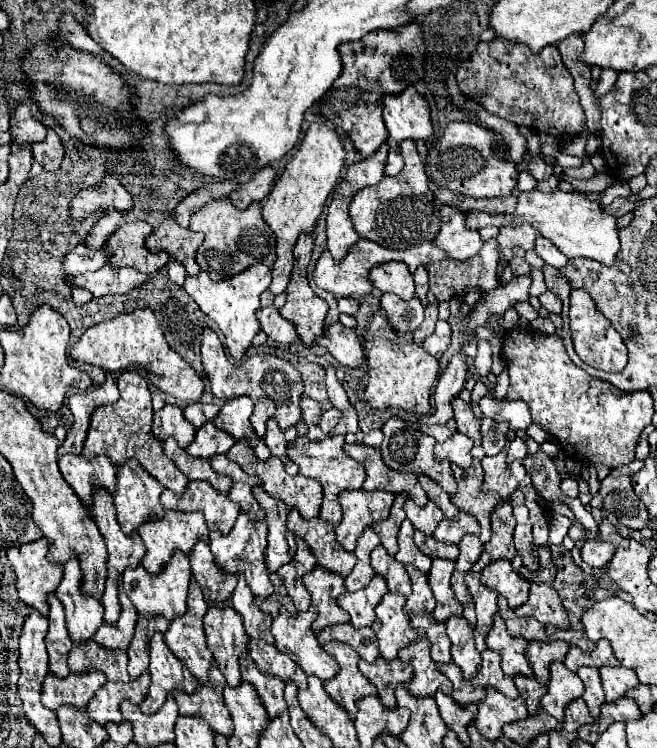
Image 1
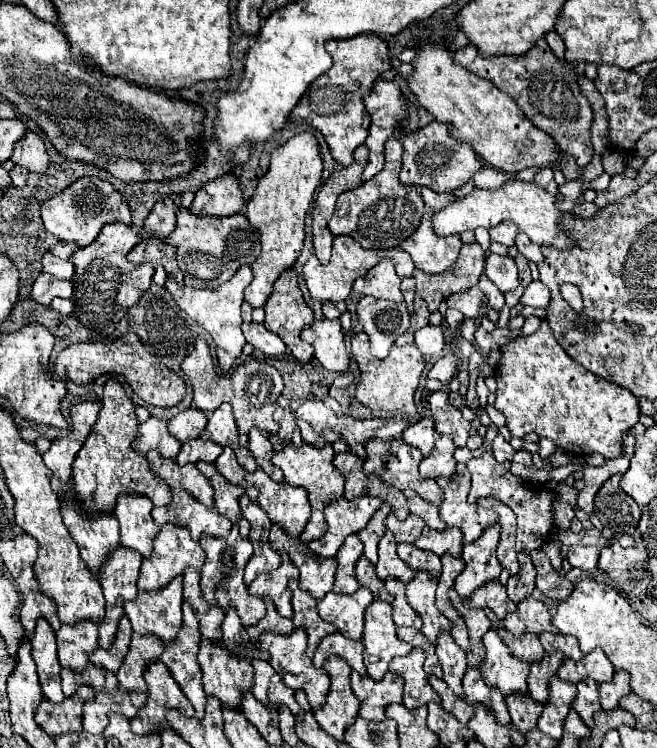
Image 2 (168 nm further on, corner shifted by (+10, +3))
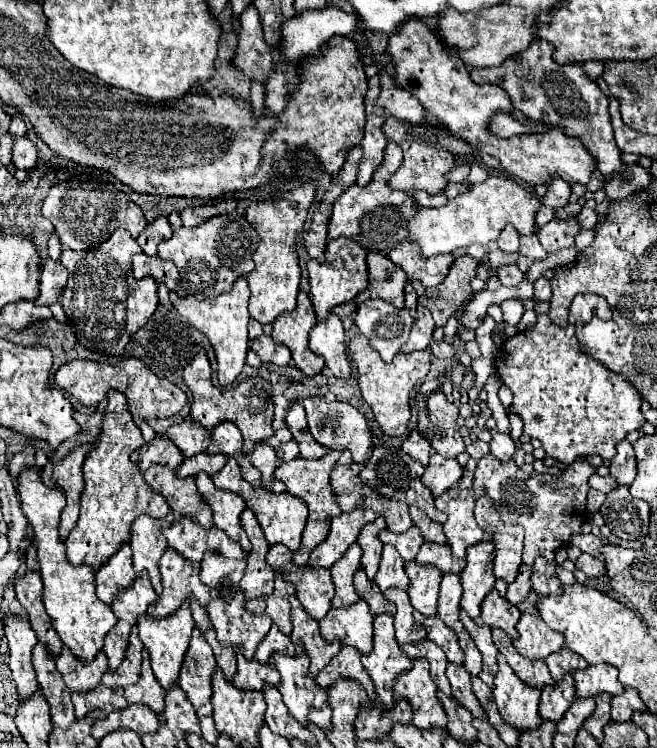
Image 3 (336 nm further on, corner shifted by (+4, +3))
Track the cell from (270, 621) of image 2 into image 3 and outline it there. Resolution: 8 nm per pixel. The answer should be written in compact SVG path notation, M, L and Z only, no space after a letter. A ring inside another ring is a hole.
M276 626L270 628L266 640L260 644L260 648L256 650L254 658L260 660L260 662L268 662L270 656L274 652L282 652L282 654L288 654L288 656L294 656L294 648L292 648L292 640L284 634L280 634L280 630Z

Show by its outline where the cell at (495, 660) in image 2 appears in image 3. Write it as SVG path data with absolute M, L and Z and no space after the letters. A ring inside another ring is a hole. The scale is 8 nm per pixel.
M498 656L498 674L496 674L496 688L494 698L498 704L498 712L504 718L506 724L512 728L524 732L534 730L540 726L540 692L534 688L528 688L516 680L512 668L508 668L508 662L504 656Z

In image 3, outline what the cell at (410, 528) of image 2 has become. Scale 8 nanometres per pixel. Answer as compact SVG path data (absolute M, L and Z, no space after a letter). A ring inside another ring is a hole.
M412 526L404 534L392 534L392 532L382 530L378 534L378 538L380 538L382 544L392 544L398 550L398 554L402 556L402 560L414 560L422 542L424 542L422 536L420 536L420 530L416 526Z

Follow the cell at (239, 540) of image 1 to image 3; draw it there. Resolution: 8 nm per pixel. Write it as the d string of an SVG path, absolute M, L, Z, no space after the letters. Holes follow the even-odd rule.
M206 556L200 566L200 580L210 588L210 604L208 604L208 616L212 620L212 626L216 628L216 638L220 640L222 646L230 648L242 648L246 660L254 658L254 652L258 644L264 640L268 634L272 620L268 616L256 616L244 610L244 594L240 592L240 576L244 576L244 560L220 560L220 556ZM226 632L226 634L220 634Z

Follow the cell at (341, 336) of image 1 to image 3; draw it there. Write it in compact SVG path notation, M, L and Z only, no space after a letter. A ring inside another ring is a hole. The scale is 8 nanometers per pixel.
M330 314L324 322L318 322L310 332L310 350L326 358L326 366L336 378L348 378L352 368L346 356L346 336L342 320Z

